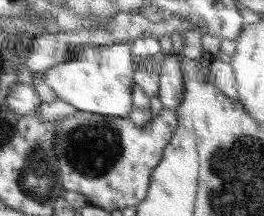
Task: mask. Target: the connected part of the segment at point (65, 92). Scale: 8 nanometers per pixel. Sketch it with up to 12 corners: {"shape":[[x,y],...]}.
{"shape":[[133,42],[79,46],[43,70],[58,100],[103,116],[134,107]]}

